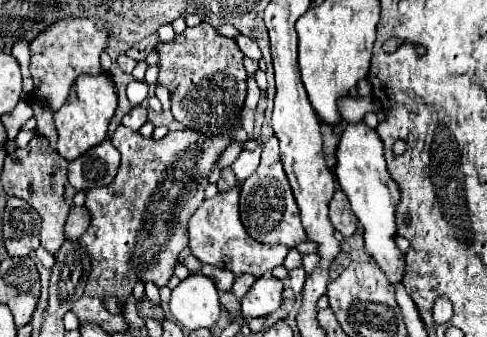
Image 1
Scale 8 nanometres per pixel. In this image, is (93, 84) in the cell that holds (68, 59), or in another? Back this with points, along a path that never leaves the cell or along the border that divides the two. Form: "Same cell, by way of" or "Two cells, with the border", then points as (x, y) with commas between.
Two cells, with the border (53, 114), (56, 114), (60, 107), (64, 106), (74, 81), (80, 75), (97, 75), (103, 70)

